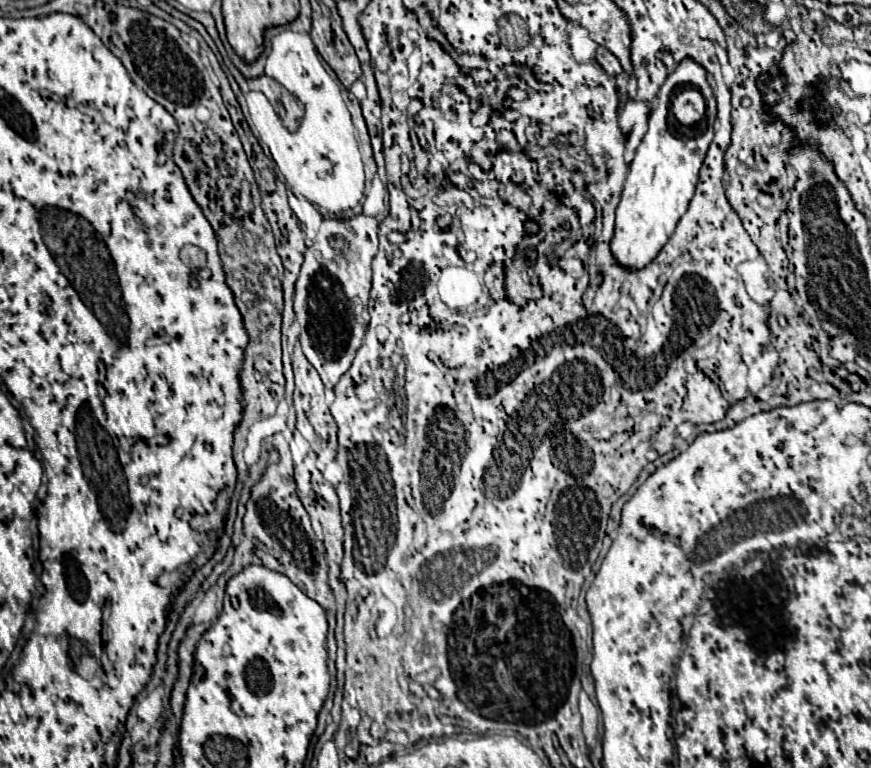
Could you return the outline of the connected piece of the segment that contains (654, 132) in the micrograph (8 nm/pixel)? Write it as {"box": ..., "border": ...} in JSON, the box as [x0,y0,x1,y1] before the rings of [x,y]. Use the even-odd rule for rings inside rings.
{"box":[612,58,716,268],"border":[[[684,58],[674,74],[668,74],[664,86],[658,92],[658,98],[650,112],[650,128],[642,138],[642,144],[636,150],[636,156],[630,164],[628,178],[624,182],[624,192],[616,210],[616,228],[612,238],[612,254],[614,258],[628,268],[646,266],[660,248],[668,242],[674,232],[678,220],[688,210],[688,204],[694,196],[698,174],[702,168],[702,158],[706,158],[706,150],[714,140],[714,122],[716,122],[716,98],[708,84],[708,72],[702,64],[692,58]],[[692,86],[700,90],[706,100],[704,120],[696,124],[696,128],[688,130],[668,130],[668,114],[670,114],[670,98],[678,92],[678,88]]]}

